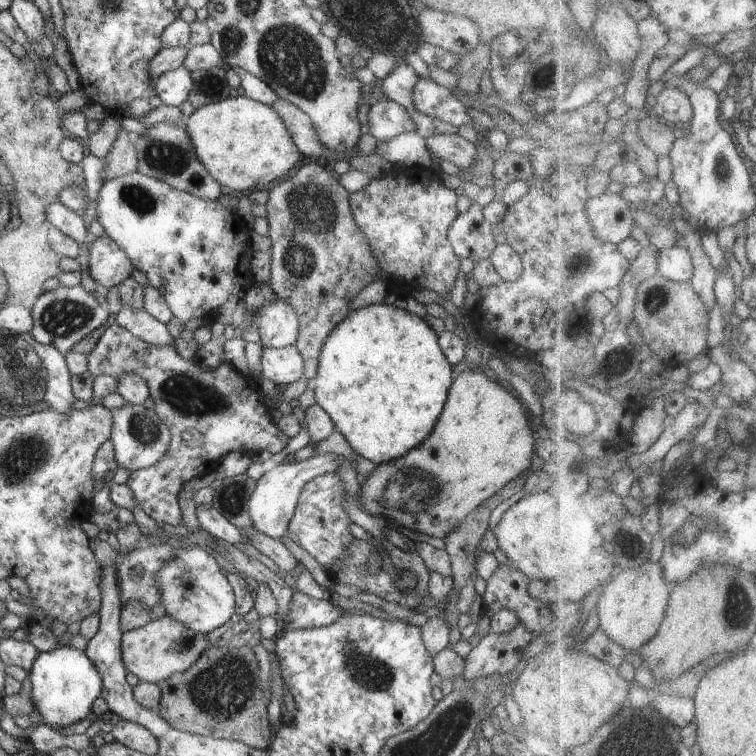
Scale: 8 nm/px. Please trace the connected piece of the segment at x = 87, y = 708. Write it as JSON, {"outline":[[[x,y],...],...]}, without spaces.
{"outline":[[[66,647],[40,653],[29,668],[31,701],[42,716],[42,723],[64,735],[67,725],[76,724],[91,714],[92,703],[102,692],[102,679],[85,652]]]}

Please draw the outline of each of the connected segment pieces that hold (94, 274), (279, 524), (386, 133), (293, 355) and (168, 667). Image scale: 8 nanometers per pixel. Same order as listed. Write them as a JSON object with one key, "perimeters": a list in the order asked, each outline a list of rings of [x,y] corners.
{"perimeters":[[[[108,236],[90,243],[88,258],[90,276],[108,289],[130,277],[134,269],[125,252]]],[[[327,453],[310,457],[305,461],[284,460],[279,465],[267,465],[266,472],[257,480],[257,485],[248,503],[249,513],[253,520],[252,527],[275,539],[288,535],[289,522],[294,516],[303,486],[315,476],[336,472],[338,468],[336,456],[338,455]]],[[[384,98],[370,107],[368,128],[377,142],[386,142],[398,135],[416,131],[417,122],[404,106]]],[[[295,345],[263,349],[261,375],[278,387],[289,385],[305,376],[303,356]]],[[[168,615],[129,630],[121,636],[121,659],[128,672],[140,681],[157,683],[176,672],[185,671],[211,646],[206,635],[193,633],[185,624],[177,623]]]]}

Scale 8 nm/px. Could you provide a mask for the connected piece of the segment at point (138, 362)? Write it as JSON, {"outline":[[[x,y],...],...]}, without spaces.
{"outline":[[[113,323],[108,326],[96,342],[88,357],[89,372],[94,377],[110,375],[138,375],[145,380],[149,388],[150,397],[154,402],[156,416],[168,427],[171,443],[168,452],[154,467],[148,467],[131,472],[126,484],[131,488],[137,504],[154,520],[166,522],[174,528],[184,526],[184,516],[180,511],[178,493],[188,480],[195,476],[202,477],[217,470],[220,459],[229,452],[240,451],[252,456],[268,450],[273,454],[286,447],[290,438],[276,425],[275,414],[270,410],[266,396],[260,392],[258,386],[250,377],[246,377],[236,370],[230,363],[223,362],[218,368],[203,369],[196,361],[183,360],[176,353],[174,344],[167,347],[157,347],[128,332],[120,325]]]}

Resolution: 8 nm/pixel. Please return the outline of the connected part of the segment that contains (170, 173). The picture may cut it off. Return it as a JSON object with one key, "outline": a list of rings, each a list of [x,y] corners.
{"outline":[[[184,120],[178,122],[159,122],[147,127],[146,132],[138,136],[134,142],[139,160],[138,170],[149,177],[156,177],[166,181],[182,192],[189,192],[194,196],[218,200],[225,191],[223,186],[214,180],[211,172],[206,170],[196,154]]]}

